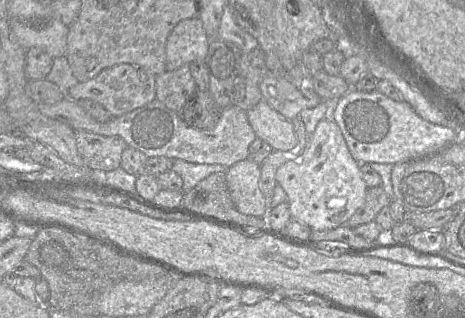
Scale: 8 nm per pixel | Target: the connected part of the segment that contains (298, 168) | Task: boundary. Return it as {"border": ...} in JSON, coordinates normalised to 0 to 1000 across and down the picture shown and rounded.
{"border":[[[701,368],[684,387],[677,412],[665,428],[652,481],[637,500],[604,519],[591,560],[596,579],[611,594],[617,613],[615,635],[626,686],[656,704],[669,723],[684,726],[744,708],[757,676],[783,645],[794,591],[778,557],[774,513],[753,481],[729,396],[710,368]]]}

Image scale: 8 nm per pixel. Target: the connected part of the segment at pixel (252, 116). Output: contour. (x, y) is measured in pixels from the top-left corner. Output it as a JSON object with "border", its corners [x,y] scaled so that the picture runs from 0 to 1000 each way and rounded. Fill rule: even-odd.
{"border":[[[566,311],[531,349],[531,365],[551,431],[576,450],[587,475],[624,475],[634,462],[637,425],[626,377],[609,368]]]}

